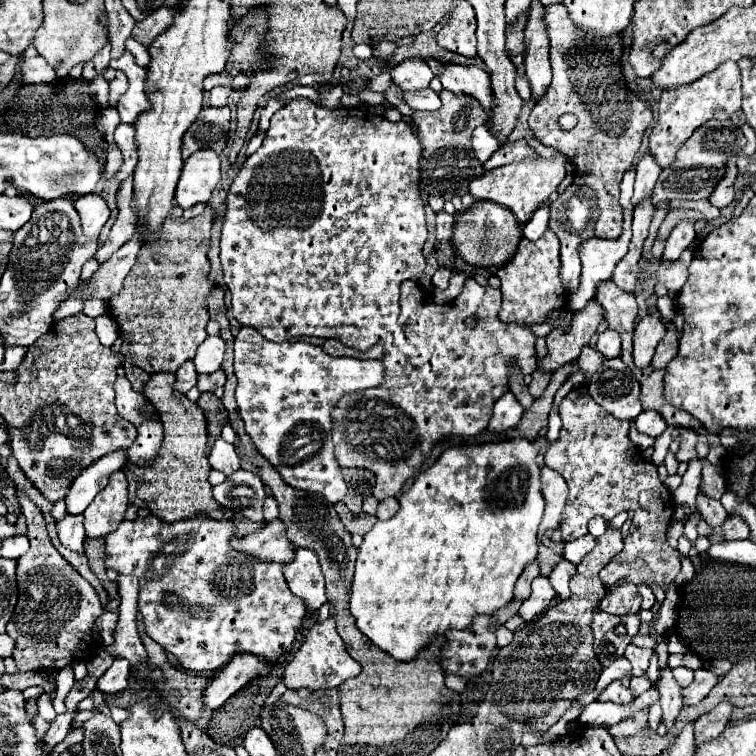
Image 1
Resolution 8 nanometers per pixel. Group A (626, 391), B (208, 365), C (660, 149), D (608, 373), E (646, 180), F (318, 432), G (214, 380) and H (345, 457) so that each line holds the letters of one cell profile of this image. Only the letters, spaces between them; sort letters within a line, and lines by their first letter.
A D
B
C
E
F
G
H

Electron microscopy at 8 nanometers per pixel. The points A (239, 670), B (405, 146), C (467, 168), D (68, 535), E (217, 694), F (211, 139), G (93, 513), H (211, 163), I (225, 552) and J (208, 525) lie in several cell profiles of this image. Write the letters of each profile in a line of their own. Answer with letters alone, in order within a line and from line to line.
A E
B
C
D
F
G
H
I J

